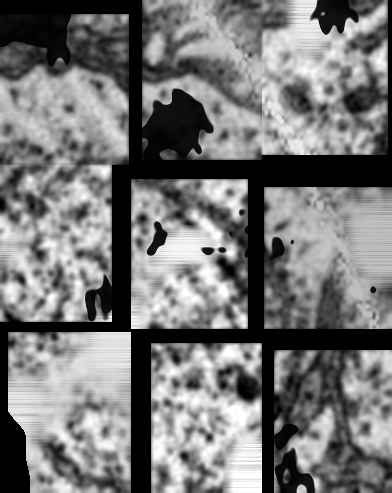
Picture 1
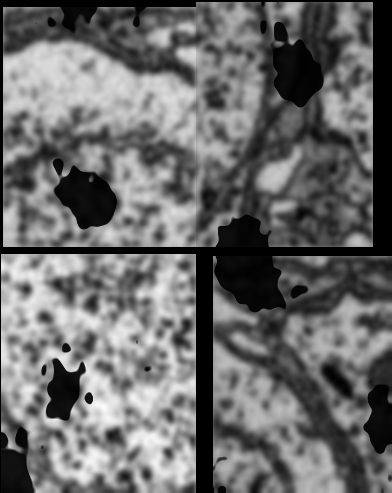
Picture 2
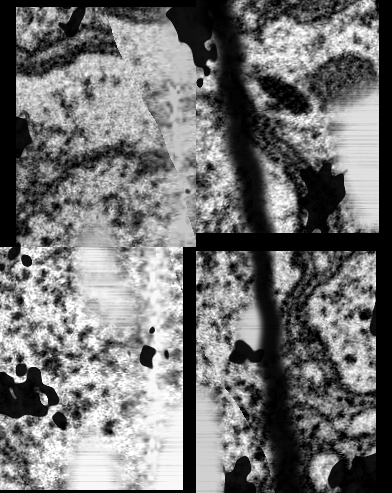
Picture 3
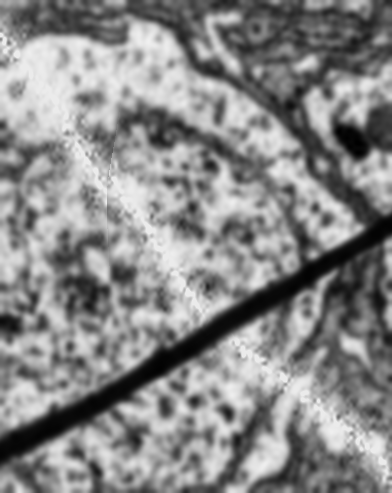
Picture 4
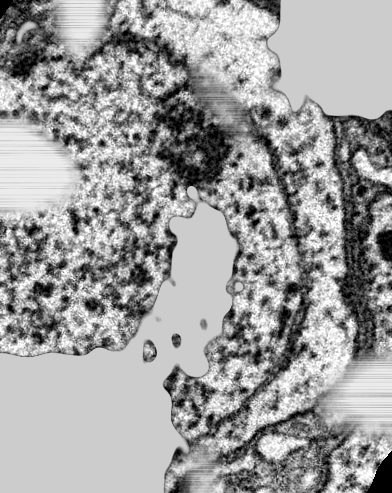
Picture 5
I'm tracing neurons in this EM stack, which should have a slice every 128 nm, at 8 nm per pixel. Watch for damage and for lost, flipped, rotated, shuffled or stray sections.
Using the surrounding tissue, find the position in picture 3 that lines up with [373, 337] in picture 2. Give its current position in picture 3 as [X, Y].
[316, 42]

